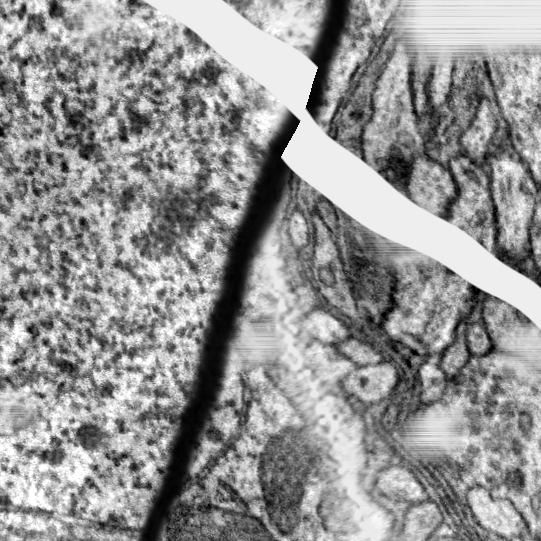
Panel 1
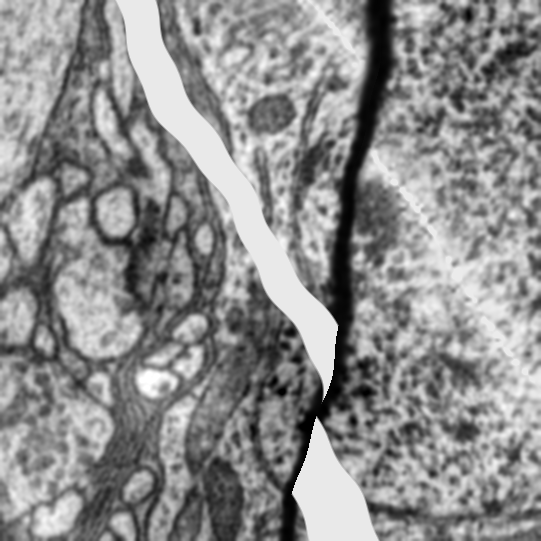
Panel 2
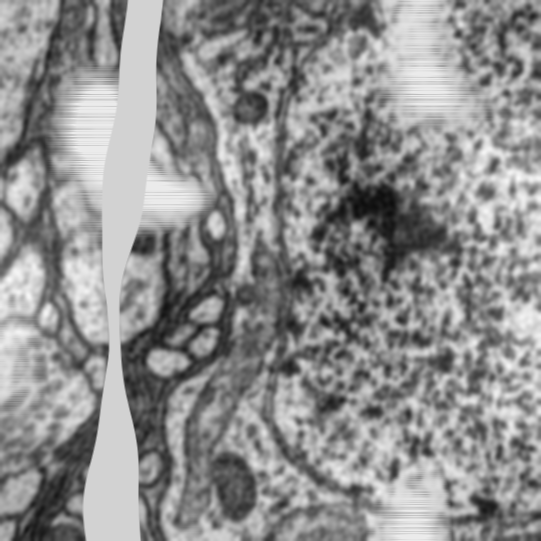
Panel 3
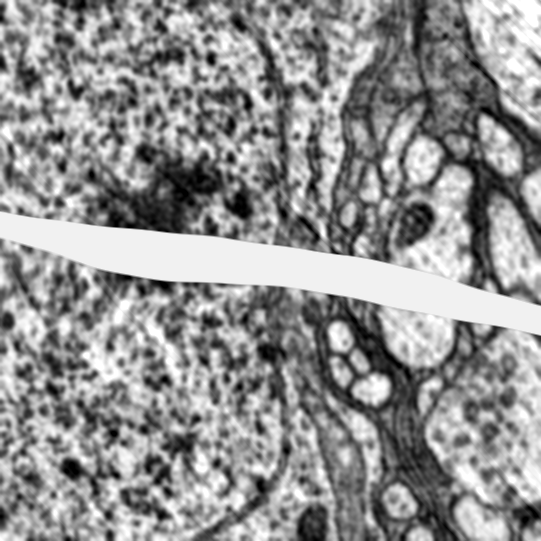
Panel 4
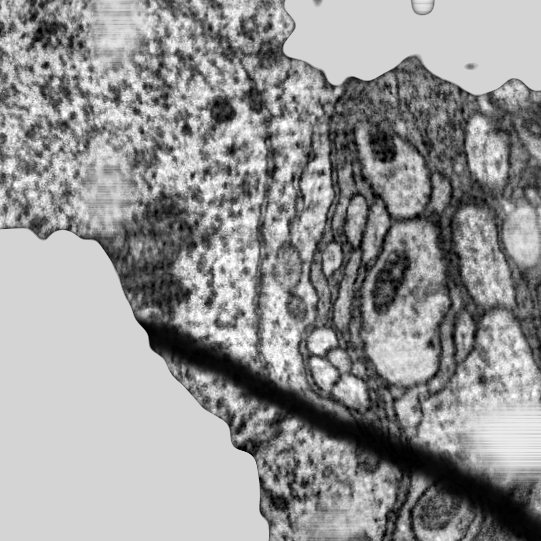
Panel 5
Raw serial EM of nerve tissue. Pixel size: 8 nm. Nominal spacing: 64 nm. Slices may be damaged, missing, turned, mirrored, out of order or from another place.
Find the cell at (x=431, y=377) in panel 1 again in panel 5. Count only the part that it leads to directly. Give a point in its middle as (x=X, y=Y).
(x=407, y=408)

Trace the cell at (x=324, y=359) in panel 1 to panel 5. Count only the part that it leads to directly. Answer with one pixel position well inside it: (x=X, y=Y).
(x=325, y=375)

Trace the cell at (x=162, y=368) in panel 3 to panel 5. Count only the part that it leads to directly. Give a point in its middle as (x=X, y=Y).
(x=349, y=391)

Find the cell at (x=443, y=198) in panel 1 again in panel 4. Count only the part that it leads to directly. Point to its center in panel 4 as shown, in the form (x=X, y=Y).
(x=423, y=158)

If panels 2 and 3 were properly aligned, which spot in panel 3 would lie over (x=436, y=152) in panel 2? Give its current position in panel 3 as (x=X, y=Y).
(x=463, y=171)

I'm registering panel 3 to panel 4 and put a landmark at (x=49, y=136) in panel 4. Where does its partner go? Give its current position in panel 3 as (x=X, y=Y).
(x=512, y=149)

